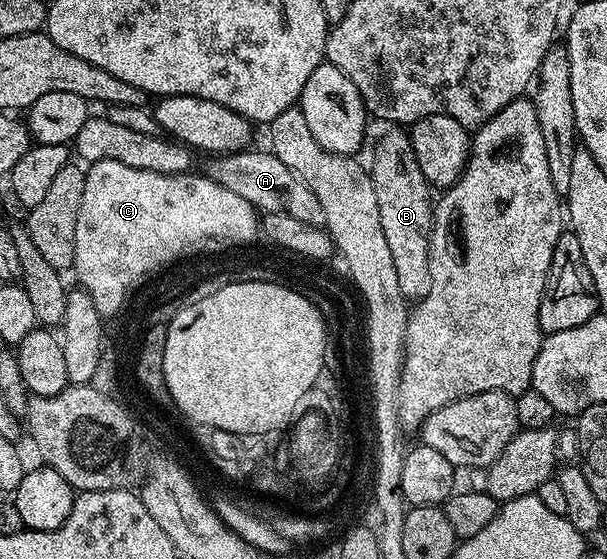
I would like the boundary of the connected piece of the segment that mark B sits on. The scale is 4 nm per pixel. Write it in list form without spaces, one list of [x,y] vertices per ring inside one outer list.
[[[389,129],[389,132],[377,143],[373,151],[373,164],[367,170],[375,185],[375,201],[379,201],[379,225],[383,225],[383,237],[387,237],[387,246],[391,249],[391,258],[395,260],[395,274],[399,276],[399,289],[407,301],[420,301],[431,289],[431,269],[429,268],[429,234],[433,231],[434,200],[429,200],[431,188],[415,161],[415,149],[405,129]]]

